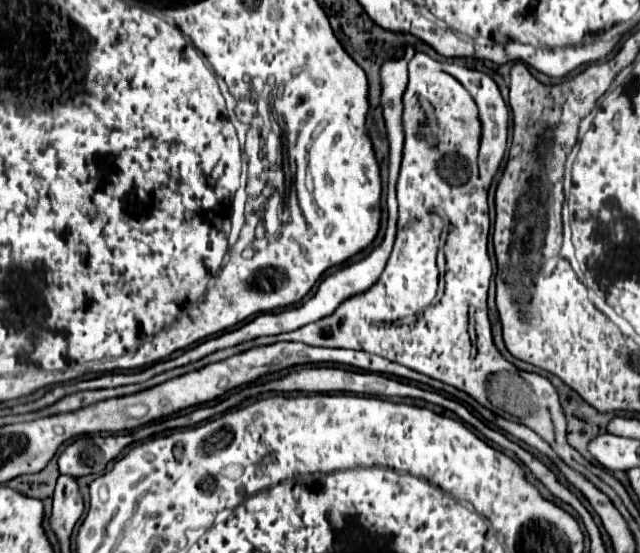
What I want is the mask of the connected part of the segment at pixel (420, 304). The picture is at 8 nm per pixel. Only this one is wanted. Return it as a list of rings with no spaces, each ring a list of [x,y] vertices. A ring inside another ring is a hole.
[[[416,51],[414,57],[408,63],[408,88],[404,92],[404,132],[406,132],[406,142],[404,142],[404,158],[402,158],[402,168],[400,168],[400,178],[398,178],[398,204],[400,204],[400,218],[398,218],[398,236],[396,236],[396,244],[392,250],[392,256],[386,264],[384,274],[380,276],[380,280],[364,294],[360,296],[352,296],[348,298],[332,316],[316,322],[316,324],[308,324],[300,330],[294,330],[290,334],[278,334],[278,336],[268,336],[268,338],[256,338],[250,342],[216,351],[201,360],[190,363],[188,365],[174,368],[160,376],[154,376],[148,382],[120,386],[117,388],[92,390],[92,392],[78,392],[72,396],[66,396],[62,400],[58,400],[54,406],[48,406],[44,410],[38,412],[30,412],[30,414],[20,414],[16,422],[26,422],[26,420],[34,420],[34,418],[42,418],[42,416],[52,416],[52,414],[62,414],[62,412],[76,412],[80,408],[86,408],[88,404],[96,404],[100,400],[108,400],[108,398],[118,398],[125,395],[134,394],[158,386],[170,378],[198,370],[200,366],[204,368],[206,364],[215,363],[225,360],[233,355],[247,351],[253,347],[264,346],[264,344],[274,344],[274,342],[302,342],[308,346],[326,346],[326,348],[344,348],[350,350],[366,350],[370,354],[388,358],[390,362],[402,364],[410,370],[416,370],[420,374],[426,374],[430,378],[436,378],[440,382],[446,382],[466,394],[470,394],[474,400],[478,400],[482,406],[486,406],[488,410],[492,410],[494,414],[506,416],[510,420],[516,420],[520,424],[526,424],[528,428],[532,428],[538,436],[542,436],[546,442],[552,444],[552,448],[556,448],[556,452],[560,454],[560,458],[572,466],[574,470],[578,470],[580,474],[584,474],[596,488],[600,488],[604,494],[608,494],[612,498],[612,502],[618,506],[620,512],[624,512],[624,504],[618,498],[618,494],[604,484],[598,476],[594,476],[586,466],[582,466],[580,462],[576,462],[572,458],[574,448],[566,442],[566,440],[558,440],[554,438],[556,426],[552,422],[552,416],[564,416],[560,402],[558,402],[558,392],[552,386],[552,382],[540,374],[530,374],[530,372],[520,372],[516,366],[512,366],[494,346],[492,340],[492,328],[488,315],[487,297],[490,280],[493,270],[490,258],[488,258],[488,232],[490,232],[490,217],[488,207],[488,196],[484,192],[484,196],[474,196],[476,190],[480,188],[480,180],[482,180],[482,188],[490,188],[492,178],[496,176],[500,162],[504,158],[506,146],[508,146],[508,108],[500,96],[500,90],[496,86],[496,82],[476,70],[468,70],[467,67],[458,63],[447,60],[445,62],[437,61],[423,52]],[[476,104],[480,110],[480,118],[476,112]],[[442,212],[445,212],[449,221],[450,228],[448,232],[448,242],[444,246],[446,259],[445,273],[445,291],[444,296],[437,304],[431,303],[436,296],[436,286],[439,281],[439,270],[436,268],[436,248],[438,248],[438,238],[442,232]],[[470,318],[475,320],[475,331],[478,336],[478,352],[476,358],[471,357],[472,342],[468,333],[468,322]],[[520,372],[520,384],[516,386],[516,374]],[[536,420],[542,420],[540,426],[536,426]]]

